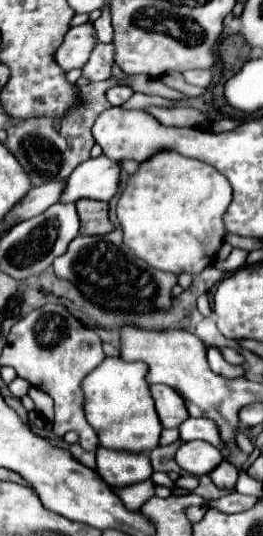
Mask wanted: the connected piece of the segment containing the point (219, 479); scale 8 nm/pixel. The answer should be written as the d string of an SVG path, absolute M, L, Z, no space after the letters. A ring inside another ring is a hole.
M224 460L218 468L214 468L214 470L210 472L210 478L212 478L212 482L214 482L218 488L234 490L236 480L238 480L238 474L240 474L240 472L238 472L238 468Z

